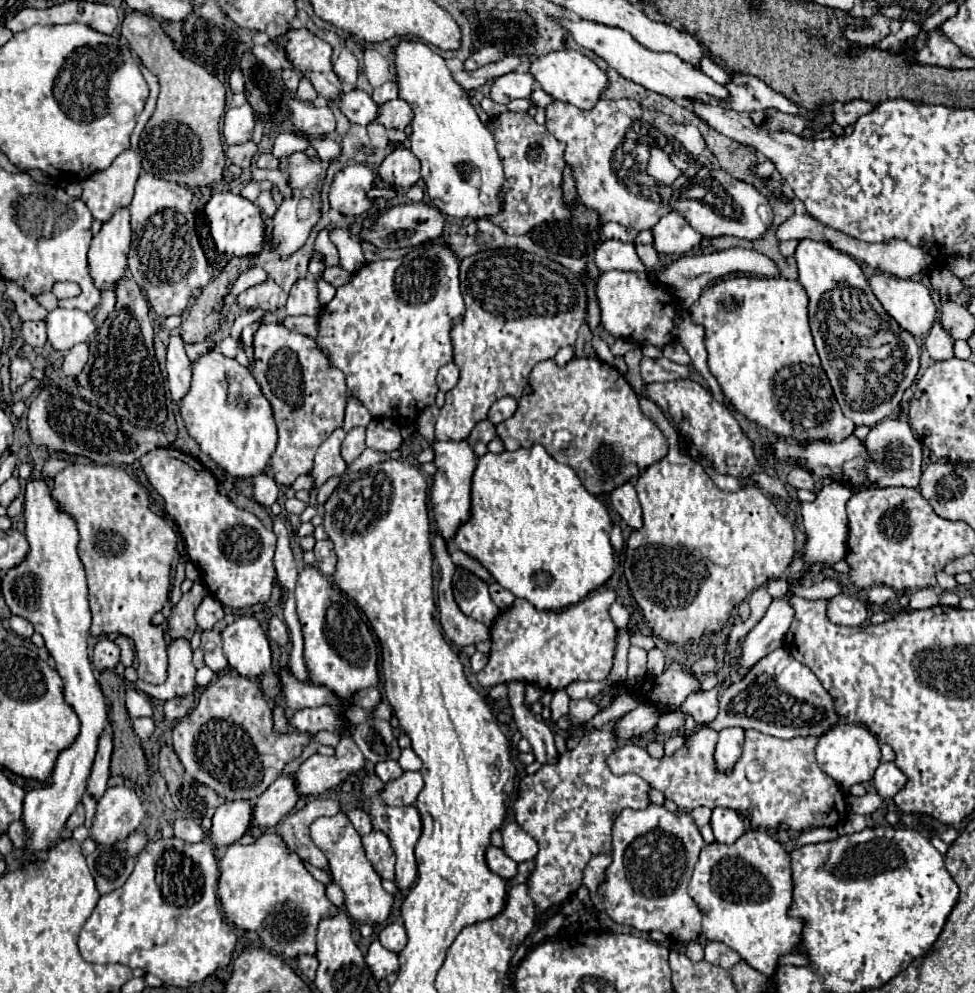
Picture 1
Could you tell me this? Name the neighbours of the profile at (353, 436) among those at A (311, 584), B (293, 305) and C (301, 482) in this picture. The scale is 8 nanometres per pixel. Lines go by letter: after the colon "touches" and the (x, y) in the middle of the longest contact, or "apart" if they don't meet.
A: apart
B: apart
C: apart

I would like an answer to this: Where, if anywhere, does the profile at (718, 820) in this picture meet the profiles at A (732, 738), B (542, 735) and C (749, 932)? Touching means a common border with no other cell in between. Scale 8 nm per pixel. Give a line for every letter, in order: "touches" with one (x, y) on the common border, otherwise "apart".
A: apart
B: apart
C: touches (731, 842)

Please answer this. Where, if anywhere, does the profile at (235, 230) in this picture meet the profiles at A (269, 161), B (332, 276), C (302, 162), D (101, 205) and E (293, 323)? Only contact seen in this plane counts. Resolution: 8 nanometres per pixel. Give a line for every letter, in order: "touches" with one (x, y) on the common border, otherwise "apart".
A: apart
B: apart
C: touches (266, 236)
D: apart
E: apart

